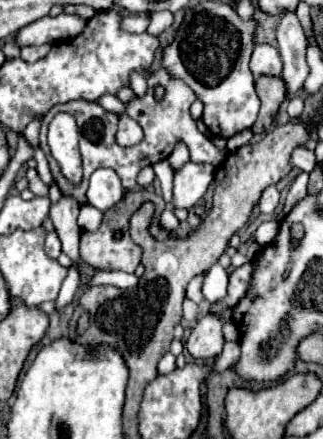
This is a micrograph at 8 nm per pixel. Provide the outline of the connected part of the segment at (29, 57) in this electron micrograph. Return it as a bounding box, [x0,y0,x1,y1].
[21,45,51,63]

